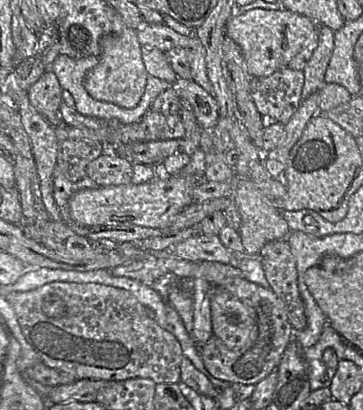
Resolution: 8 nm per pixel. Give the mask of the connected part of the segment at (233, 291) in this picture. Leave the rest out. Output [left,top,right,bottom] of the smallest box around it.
[199,240,306,385]

